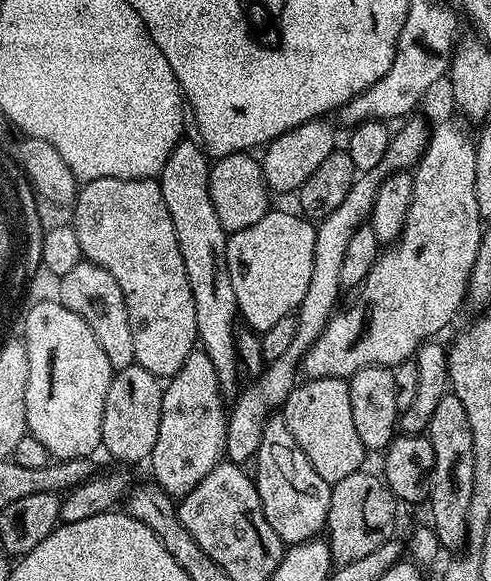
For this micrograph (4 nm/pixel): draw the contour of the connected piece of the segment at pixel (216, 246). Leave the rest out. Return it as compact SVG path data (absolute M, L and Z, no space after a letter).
M180 140L174 151L170 151L158 180L162 199L166 199L166 207L174 223L178 251L182 251L182 259L186 263L186 279L190 279L190 291L194 295L196 336L204 353L210 355L214 371L218 371L221 390L232 395L238 389L236 369L240 365L240 356L236 354L236 296L234 283L230 283L230 267L226 263L228 234L214 211L214 203L210 203L209 154L195 140L188 140Z

